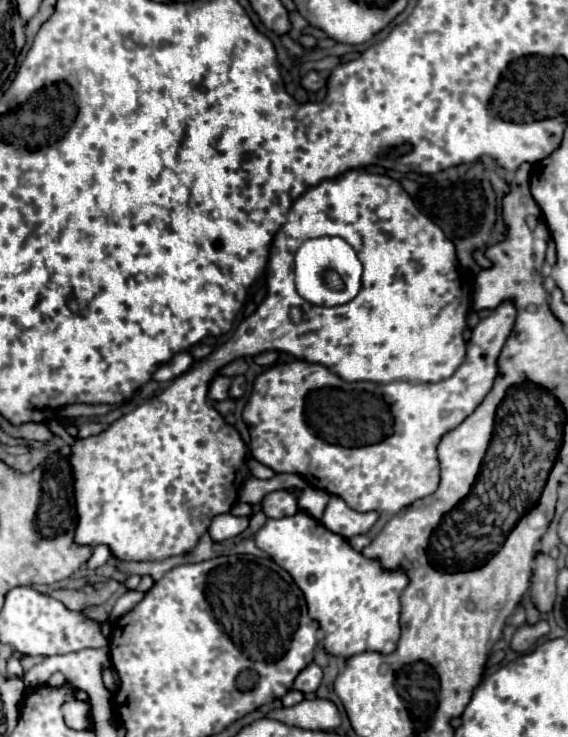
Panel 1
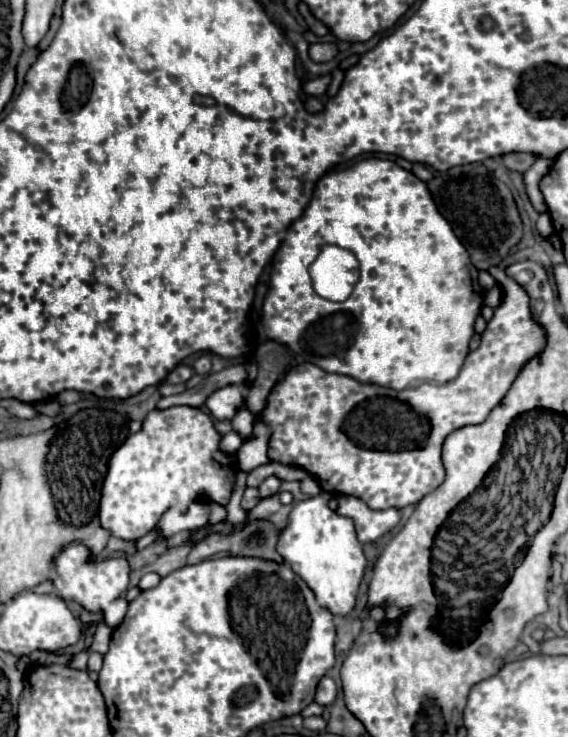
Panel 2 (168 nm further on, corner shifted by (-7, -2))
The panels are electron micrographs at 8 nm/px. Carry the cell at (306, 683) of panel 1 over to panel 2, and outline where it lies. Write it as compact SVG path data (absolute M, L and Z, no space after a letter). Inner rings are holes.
M325 676L319 682L317 694L315 694L315 702L321 704L321 706L331 706L335 702L335 696L337 696L337 686L335 686L335 682L329 676Z

